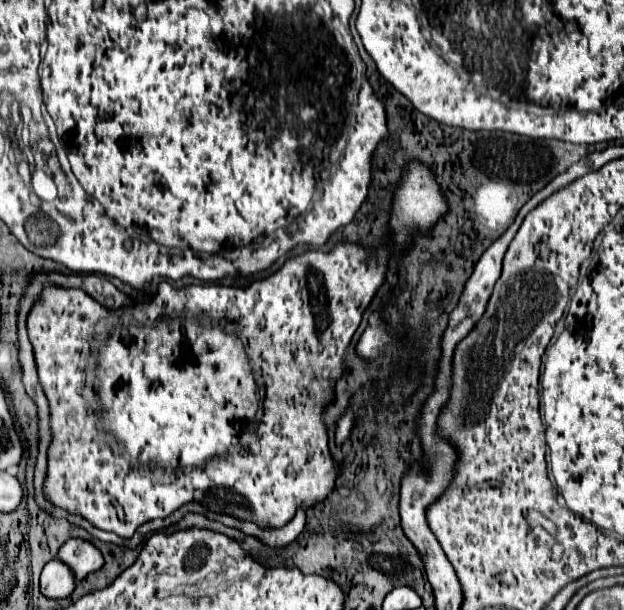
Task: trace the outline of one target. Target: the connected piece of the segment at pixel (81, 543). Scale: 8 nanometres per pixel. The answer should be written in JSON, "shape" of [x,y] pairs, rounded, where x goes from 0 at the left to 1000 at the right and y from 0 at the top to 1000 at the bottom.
{"shape":[[[111,884],[91,910],[101,923],[114,930],[123,949],[133,949],[139,939],[149,939],[165,930],[165,907],[136,884]]]}

